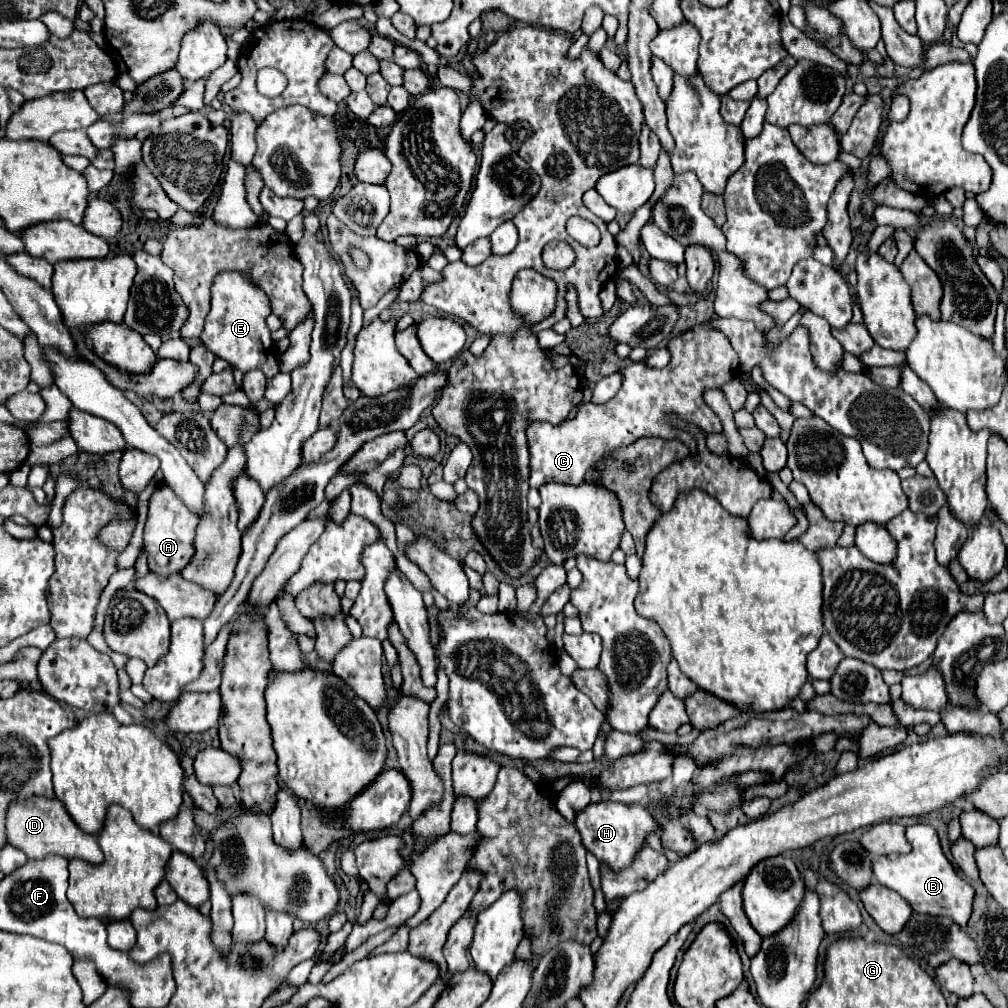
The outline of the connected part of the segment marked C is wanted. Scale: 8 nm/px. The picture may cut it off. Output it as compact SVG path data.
M698 324L692 330L686 330L682 336L670 338L666 346L672 354L668 368L650 368L650 366L646 366L646 362L628 364L626 368L620 370L620 374L622 374L620 392L612 400L608 400L604 406L592 406L590 402L582 404L578 408L576 416L572 420L566 420L560 426L552 426L548 422L532 422L528 426L526 434L528 434L528 446L530 446L530 468L532 468L530 486L532 488L540 488L542 484L548 484L548 482L564 482L564 484L598 482L600 480L598 464L606 456L610 456L616 448L630 446L644 436L658 436L664 440L680 440L690 448L692 454L696 454L696 444L686 432L674 430L668 424L664 424L664 416L668 412L676 412L680 418L700 426L706 434L720 434L722 432L720 418L704 402L704 392L708 388L718 388L718 386L726 384L728 380L732 380L734 376L738 376L738 356L730 346L728 336L716 328L708 328L708 324Z

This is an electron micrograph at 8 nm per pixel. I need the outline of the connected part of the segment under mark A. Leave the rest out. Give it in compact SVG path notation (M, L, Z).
M160 484L156 492L150 498L148 518L144 526L144 550L148 554L148 568L156 576L170 576L180 574L192 560L196 548L194 548L194 536L196 536L198 518L184 508L184 504L176 498L172 490L166 488L166 484Z

